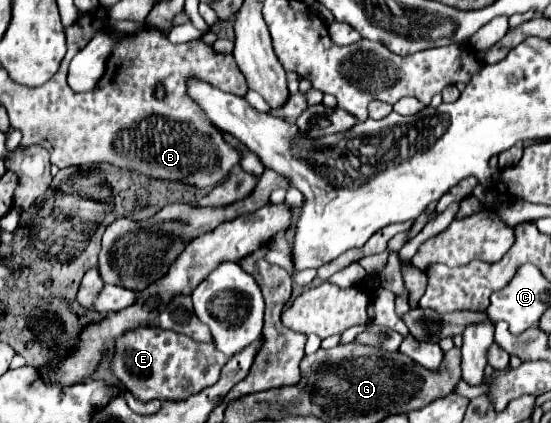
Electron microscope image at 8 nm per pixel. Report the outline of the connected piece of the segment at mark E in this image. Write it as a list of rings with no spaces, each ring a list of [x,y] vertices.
[[[159,326],[137,328],[121,336],[115,344],[113,372],[121,386],[133,392],[139,400],[181,400],[187,394],[199,392],[213,386],[219,378],[219,370],[229,358],[221,354],[215,344],[201,344],[177,334],[173,330],[163,330]]]

